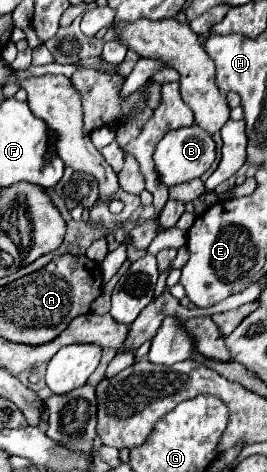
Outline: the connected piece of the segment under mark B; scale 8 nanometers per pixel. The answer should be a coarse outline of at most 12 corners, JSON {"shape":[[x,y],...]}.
{"shape":[[197,125],[175,129],[153,157],[167,187],[201,177],[215,143]]}

